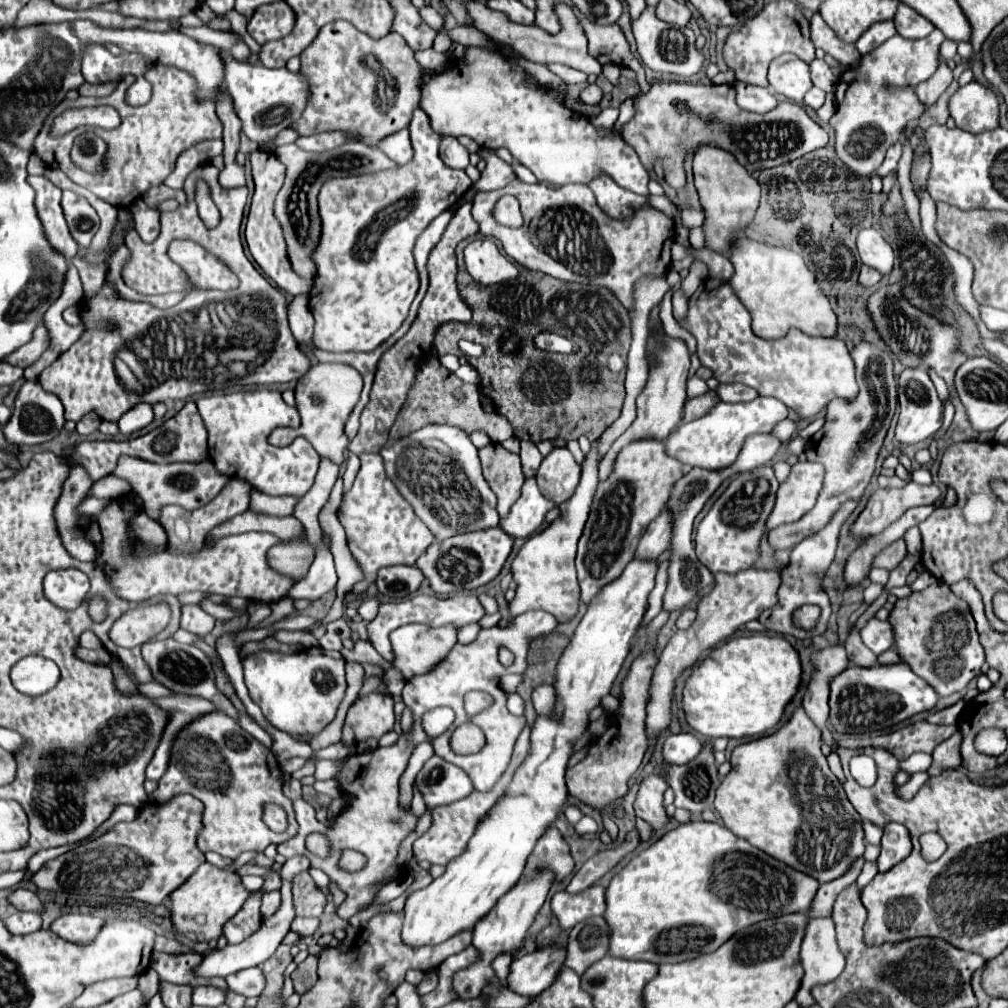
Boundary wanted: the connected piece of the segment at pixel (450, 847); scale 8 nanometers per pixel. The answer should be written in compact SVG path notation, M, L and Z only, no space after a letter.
M525 725L521 735L517 737L509 769L505 771L501 781L491 791L487 791L487 793L473 791L469 797L459 799L457 803L433 809L433 821L431 821L429 831L425 835L421 835L419 839L415 839L415 843L413 843L413 855L415 857L429 859L429 863L447 863L447 857L457 857L457 853L461 853L465 849L465 843L469 841L469 833L473 833L473 827L477 827L481 815L485 815L485 811L489 811L489 807L493 807L493 803L499 799L499 795L509 785L509 779L513 779L513 771L517 771L517 767L521 765L521 759L525 759L525 755L529 753L529 731L531 729Z

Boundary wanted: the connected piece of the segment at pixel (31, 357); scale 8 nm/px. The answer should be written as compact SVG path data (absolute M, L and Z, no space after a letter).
M43 323L37 327L37 331L35 331L35 335L33 335L33 339L27 343L27 345L23 345L19 351L15 351L13 355L9 355L7 357L7 363L13 363L13 365L19 365L19 367L23 367L25 369L25 365L29 365L29 363L33 363L43 351L45 351L45 347L47 347L47 335L45 335L47 331L45 331L45 327L43 327Z

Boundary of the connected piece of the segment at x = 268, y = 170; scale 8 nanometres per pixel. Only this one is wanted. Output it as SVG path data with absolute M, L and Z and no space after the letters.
M255 151L251 155L251 167L253 167L253 179L255 179L255 195L251 201L251 209L249 209L249 217L247 217L247 231L245 231L245 239L247 239L247 247L255 259L255 263L263 269L263 273L285 293L289 295L299 295L299 293L309 293L311 291L311 281L301 279L289 263L287 257L287 247L285 247L285 239L281 233L281 225L275 221L273 217L273 201L277 191L283 185L285 179L285 165L279 163L279 159L273 153L267 151Z

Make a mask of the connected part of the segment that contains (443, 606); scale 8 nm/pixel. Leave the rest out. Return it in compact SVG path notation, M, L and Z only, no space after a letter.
M465 593L465 595L455 595L455 597L447 597L447 599L439 599L435 595L415 595L413 599L401 601L401 603L381 603L379 605L379 615L367 623L367 633L369 633L369 641L371 645L377 649L377 653L387 659L393 661L393 651L391 643L389 643L389 633L395 631L401 625L407 623L423 623L427 627L441 627L441 625L455 625L455 627L463 627L467 623L477 623L481 617L485 615L485 609L481 607L477 595L473 593Z

